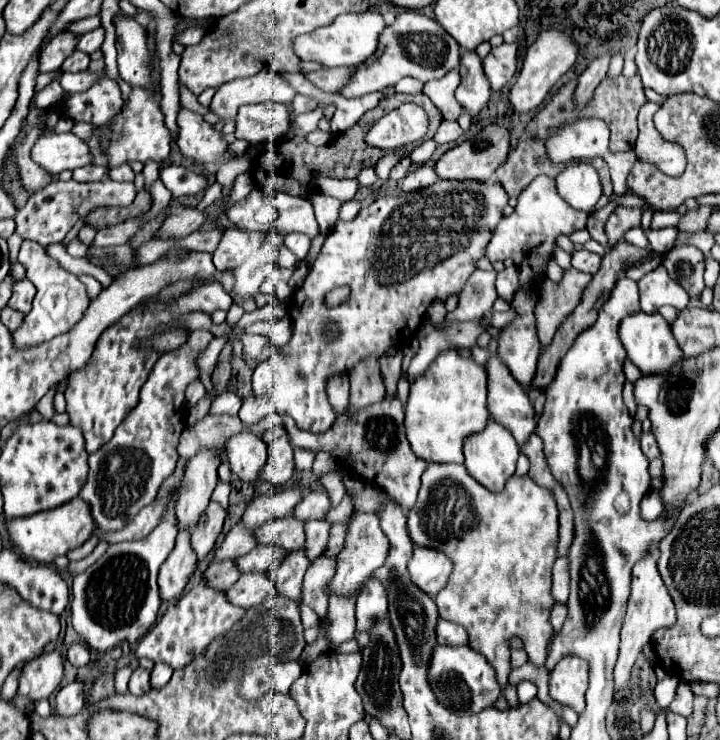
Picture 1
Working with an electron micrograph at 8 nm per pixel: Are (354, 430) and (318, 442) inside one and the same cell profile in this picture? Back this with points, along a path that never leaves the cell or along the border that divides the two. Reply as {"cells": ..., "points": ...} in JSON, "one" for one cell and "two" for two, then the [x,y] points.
{"cells":"one","points":[[337,437]]}

